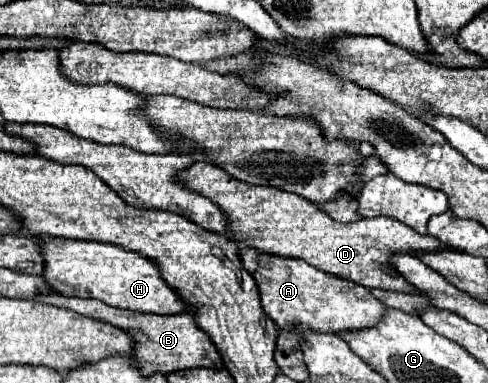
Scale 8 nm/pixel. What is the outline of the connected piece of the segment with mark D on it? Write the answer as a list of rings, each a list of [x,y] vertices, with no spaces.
[[[194,162],[182,176],[188,188],[198,194],[208,196],[212,202],[222,206],[224,214],[230,218],[230,226],[234,226],[234,238],[246,242],[250,248],[286,256],[286,258],[300,258],[310,266],[316,266],[322,272],[358,282],[368,288],[380,290],[396,290],[406,294],[422,294],[416,286],[410,286],[402,274],[396,274],[392,266],[394,254],[414,254],[420,252],[434,252],[434,250],[454,250],[438,238],[430,234],[422,236],[410,230],[410,226],[388,218],[360,218],[356,222],[340,224],[338,220],[330,218],[324,210],[320,210],[314,202],[284,192],[272,186],[252,186],[246,182],[238,182],[230,174],[226,174],[220,166],[210,162]]]

